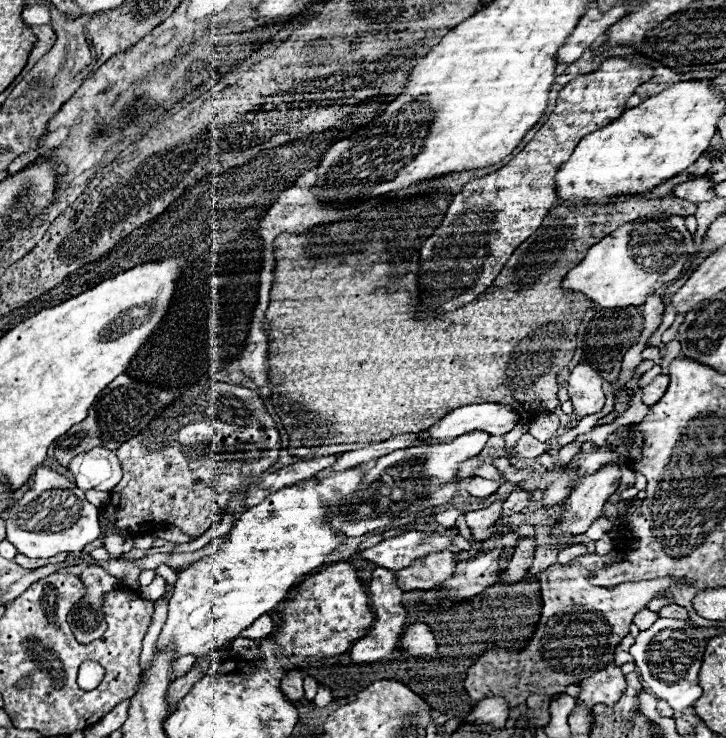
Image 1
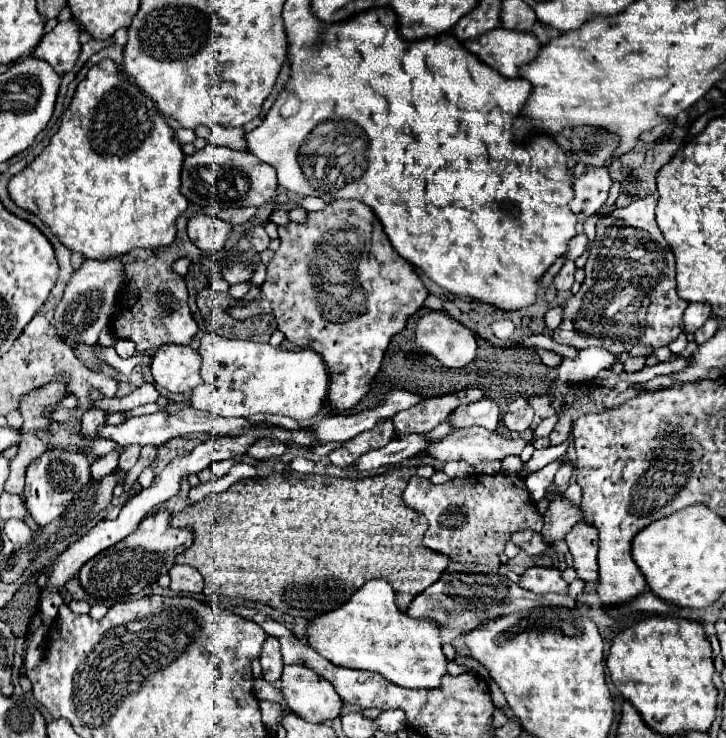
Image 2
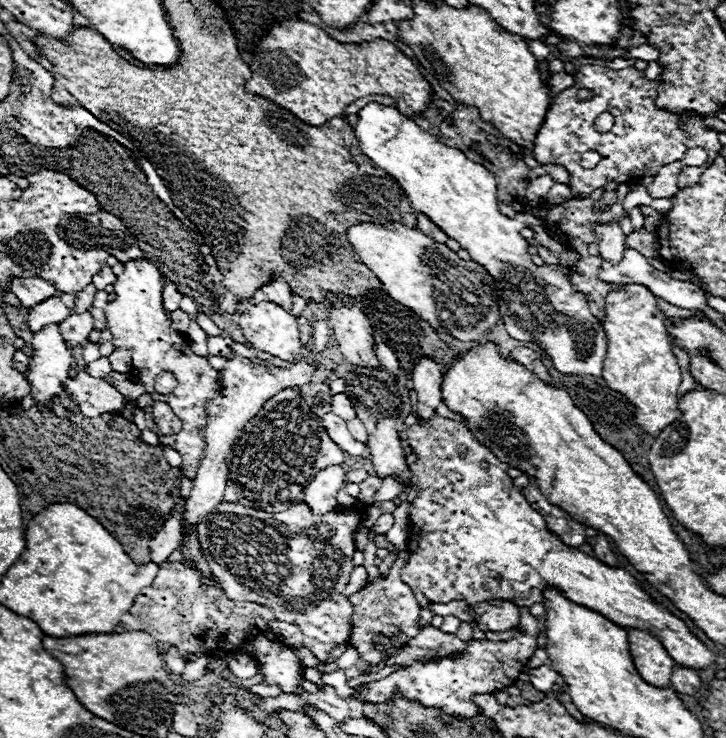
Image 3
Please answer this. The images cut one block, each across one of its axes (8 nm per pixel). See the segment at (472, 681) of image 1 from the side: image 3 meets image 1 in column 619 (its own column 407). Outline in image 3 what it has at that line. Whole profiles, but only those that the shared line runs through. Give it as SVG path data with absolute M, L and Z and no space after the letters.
M406 550L398 552L398 558L394 560L388 574L384 578L376 578L354 598L350 646L356 648L360 660L364 660L368 666L378 666L380 662L386 662L396 648L406 646L406 642L422 630L422 626L418 624L420 618L418 600L412 588L400 580L400 570L406 562L408 552Z

